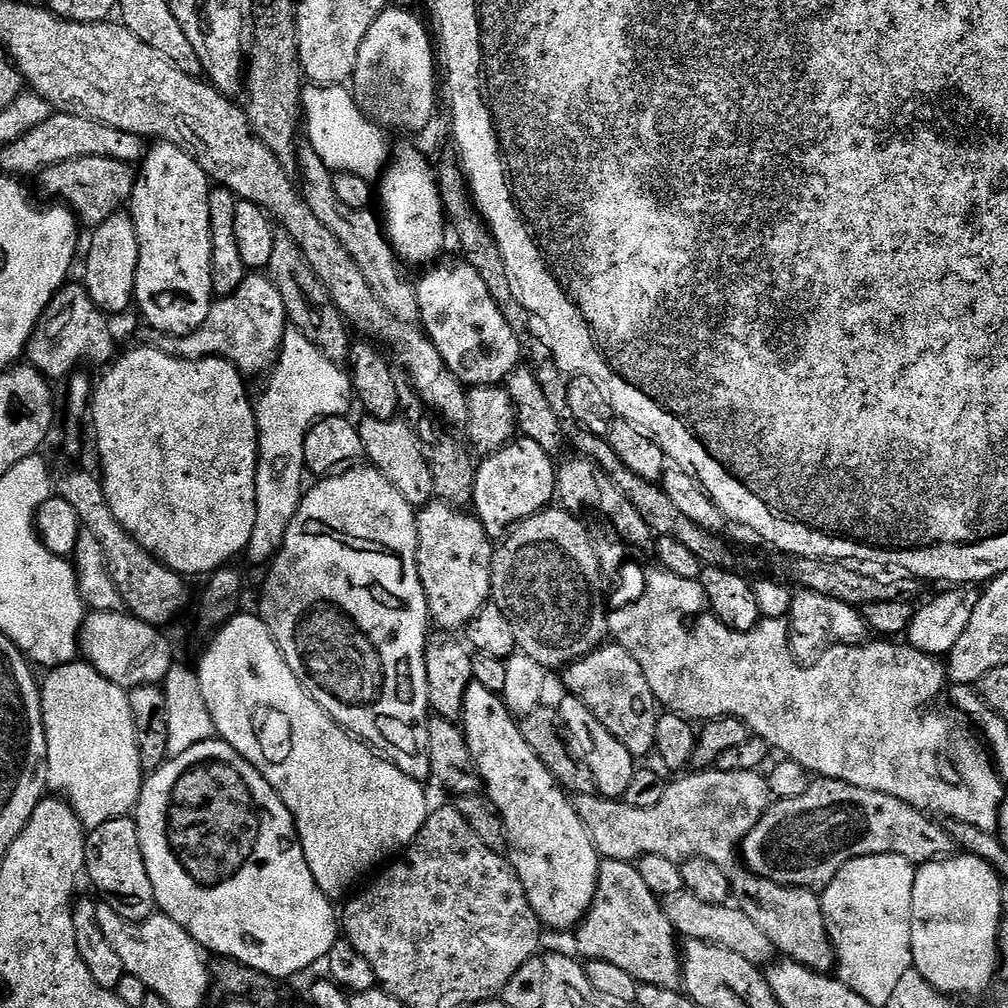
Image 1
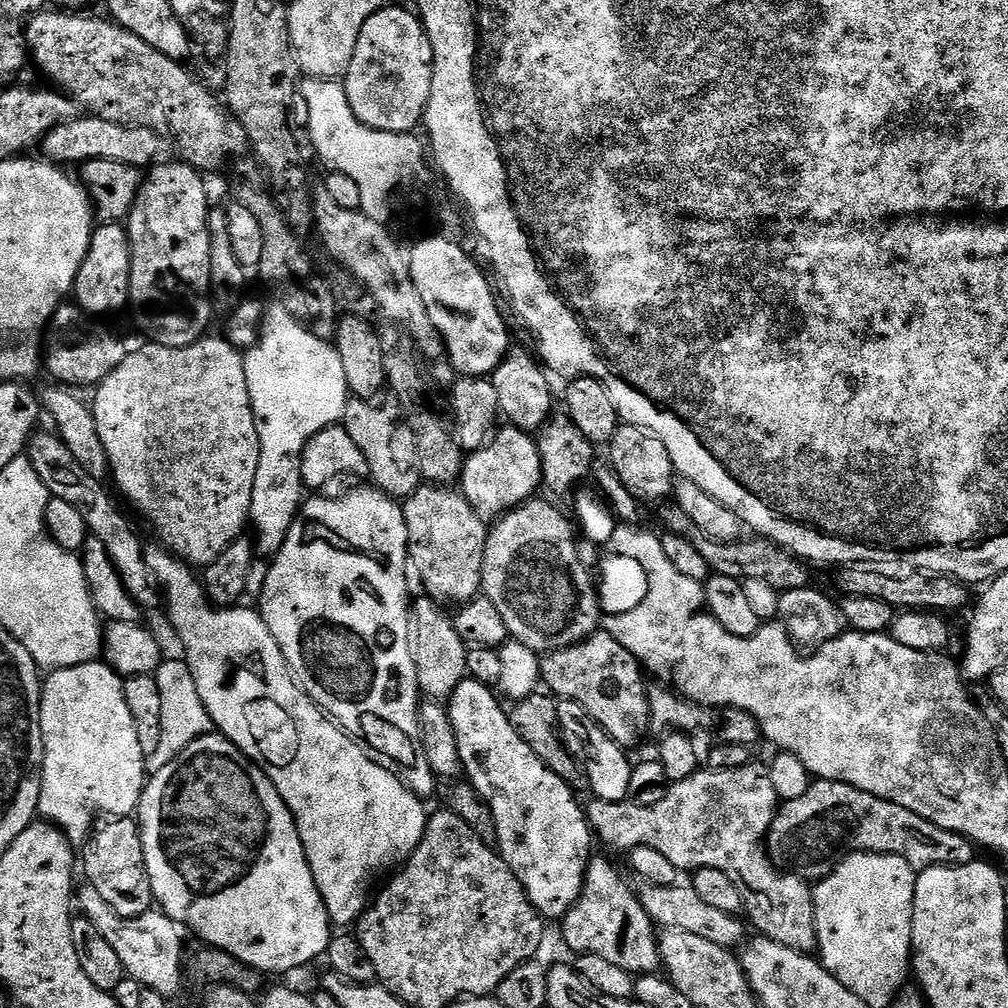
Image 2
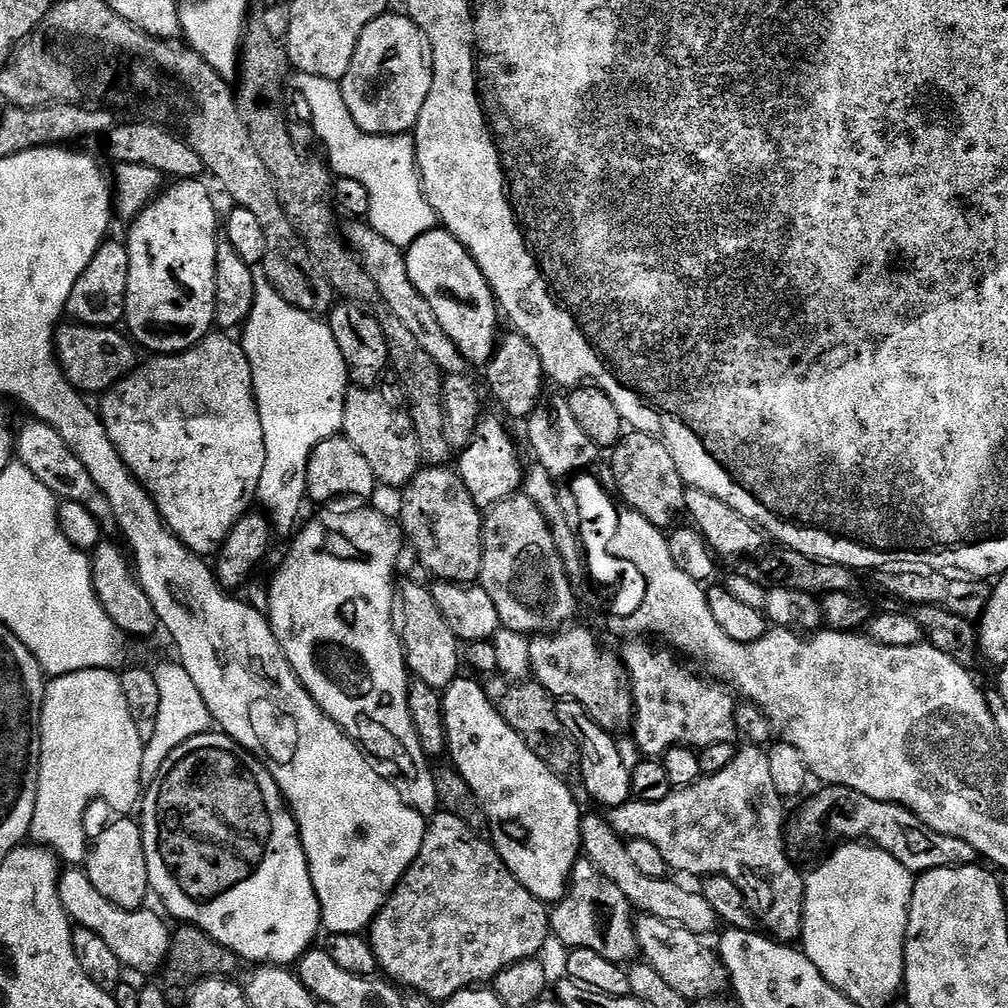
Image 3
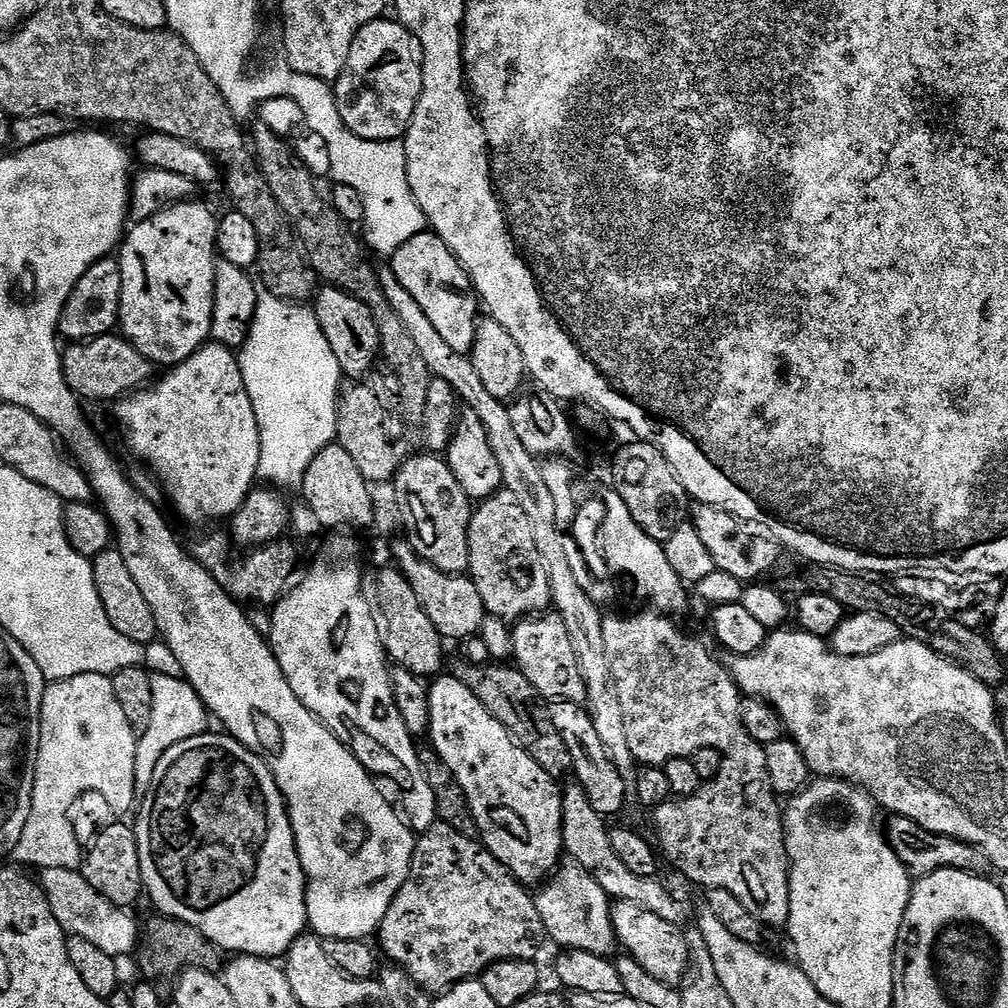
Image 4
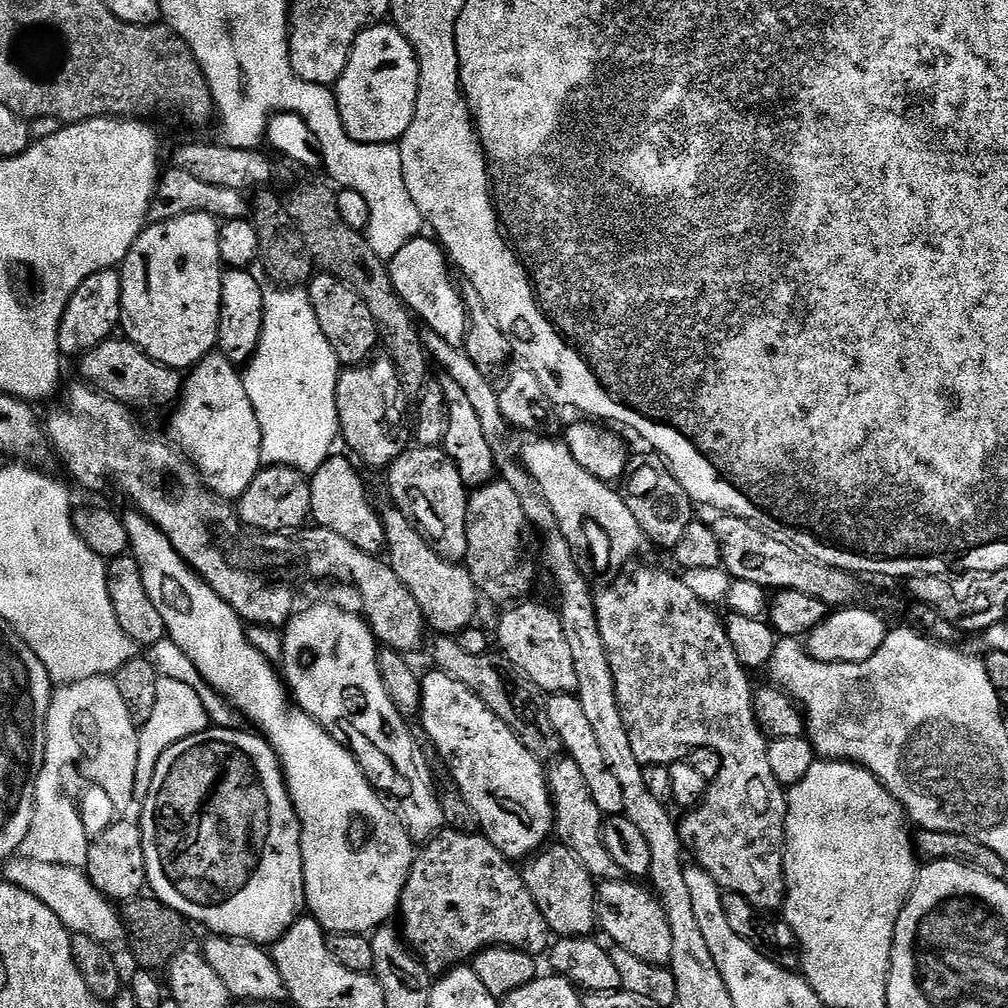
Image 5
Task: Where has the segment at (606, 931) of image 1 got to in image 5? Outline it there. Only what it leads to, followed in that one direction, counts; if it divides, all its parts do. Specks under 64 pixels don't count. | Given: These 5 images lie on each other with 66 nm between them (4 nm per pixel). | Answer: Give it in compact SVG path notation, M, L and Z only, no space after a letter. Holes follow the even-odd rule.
M553 843L551 846L545 847L539 854L531 857L523 865L522 875L524 884L530 890L538 910L542 910L542 918L546 918L549 929L557 937L591 937L597 931L597 881L565 844Z

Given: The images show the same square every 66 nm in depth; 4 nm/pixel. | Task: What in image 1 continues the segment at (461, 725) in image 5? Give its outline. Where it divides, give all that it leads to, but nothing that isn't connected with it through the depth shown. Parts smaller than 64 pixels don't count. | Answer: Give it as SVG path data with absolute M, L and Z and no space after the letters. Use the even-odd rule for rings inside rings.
M473 682L466 690L462 731L464 741L468 744L468 753L480 772L483 791L504 820L506 859L518 874L534 914L545 929L557 928L560 932L567 928L575 929L594 902L602 859L582 818L576 812L575 803L553 778L552 772L546 770L538 754L530 750L530 742L526 742L520 733L517 717L508 711L503 699L497 693L486 690L486 686Z

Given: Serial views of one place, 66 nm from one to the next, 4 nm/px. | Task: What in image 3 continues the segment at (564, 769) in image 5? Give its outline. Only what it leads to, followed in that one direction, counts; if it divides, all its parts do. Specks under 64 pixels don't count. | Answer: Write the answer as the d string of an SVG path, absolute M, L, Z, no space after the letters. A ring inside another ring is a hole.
M585 815L581 819L580 847L586 859L602 875L610 878L610 882L614 882L614 886L618 886L618 890L622 890L622 894L626 894L626 898L637 913L662 918L662 922L676 924L701 938L708 938L712 931L714 931L713 933L717 931L716 915L710 902L706 902L703 891L691 892L690 889L675 884L672 878L649 878L647 874L640 873L634 866L634 862L630 862L627 843L608 825L608 821L603 815Z

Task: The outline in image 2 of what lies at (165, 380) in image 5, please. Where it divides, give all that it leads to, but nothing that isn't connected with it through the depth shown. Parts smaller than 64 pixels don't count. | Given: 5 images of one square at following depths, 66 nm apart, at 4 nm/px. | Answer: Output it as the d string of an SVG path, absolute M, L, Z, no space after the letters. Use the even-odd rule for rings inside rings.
M65 302L57 308L46 329L46 355L42 364L60 386L71 386L73 389L91 389L101 384L110 373L118 370L129 354L126 346L108 328L99 328L97 321L83 312L72 302Z

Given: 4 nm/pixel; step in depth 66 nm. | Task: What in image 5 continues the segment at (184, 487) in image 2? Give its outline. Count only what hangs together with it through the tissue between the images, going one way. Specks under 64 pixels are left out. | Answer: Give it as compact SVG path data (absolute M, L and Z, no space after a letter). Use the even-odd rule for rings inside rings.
M222 355L207 356L202 363L187 373L182 384L182 395L175 408L171 443L178 446L191 460L192 465L201 472L209 490L229 502L239 501L240 496L246 494L246 486L254 482L262 467L262 430L258 426L258 414L254 414L254 406L250 406L250 394L246 394L241 369Z

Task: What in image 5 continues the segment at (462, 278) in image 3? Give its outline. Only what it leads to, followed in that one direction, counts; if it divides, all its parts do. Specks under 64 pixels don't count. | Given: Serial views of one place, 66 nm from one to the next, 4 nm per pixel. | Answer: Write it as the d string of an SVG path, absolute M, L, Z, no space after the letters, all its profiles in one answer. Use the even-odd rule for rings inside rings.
M417 238L406 242L406 246L398 250L398 254L390 257L388 273L392 276L392 285L409 309L421 321L424 319L428 323L427 331L438 334L451 344L463 345L468 336L468 307L464 304L461 289L452 285L452 276L448 273L450 261L443 247L435 239L424 239Z

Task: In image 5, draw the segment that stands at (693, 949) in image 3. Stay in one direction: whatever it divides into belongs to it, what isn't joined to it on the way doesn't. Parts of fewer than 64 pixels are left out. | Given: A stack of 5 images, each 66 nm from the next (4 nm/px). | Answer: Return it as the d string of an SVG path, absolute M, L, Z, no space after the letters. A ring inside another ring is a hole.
M628 878L603 881L596 889L596 919L599 931L605 932L617 948L638 954L642 962L671 965L674 938L670 934L670 922L666 922L664 907L647 887L639 888L639 883Z

